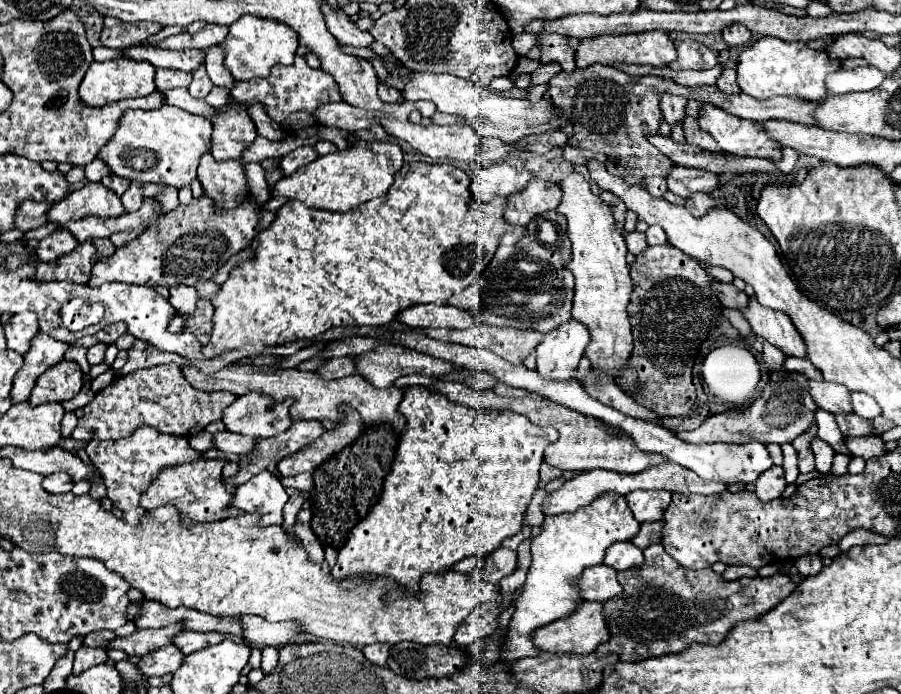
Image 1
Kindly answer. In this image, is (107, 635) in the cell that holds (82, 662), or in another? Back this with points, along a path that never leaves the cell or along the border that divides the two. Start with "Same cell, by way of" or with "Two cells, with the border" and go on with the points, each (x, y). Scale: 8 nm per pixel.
Two cells, with the border (84, 646), (91, 647), (92, 649), (96, 649), (96, 647), (102, 647), (103, 649), (106, 648)

